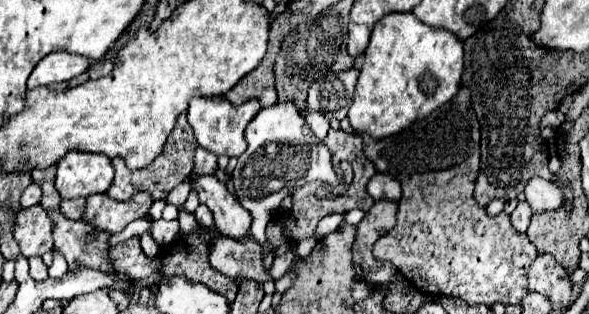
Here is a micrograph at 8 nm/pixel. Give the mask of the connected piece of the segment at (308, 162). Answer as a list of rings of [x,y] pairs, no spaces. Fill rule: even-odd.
[[[277,103],[271,107],[263,107],[255,119],[245,129],[245,139],[249,143],[247,151],[239,157],[237,167],[233,171],[233,183],[235,193],[241,201],[241,205],[253,215],[251,235],[255,241],[263,247],[263,264],[269,269],[272,266],[274,255],[265,235],[265,227],[269,219],[277,213],[281,201],[291,195],[297,187],[309,183],[309,181],[323,181],[329,185],[337,185],[339,177],[333,171],[331,165],[331,151],[313,135],[309,125],[305,123],[305,117],[301,115],[299,107],[295,103]],[[275,143],[277,145],[277,157],[267,151],[267,147]]]

